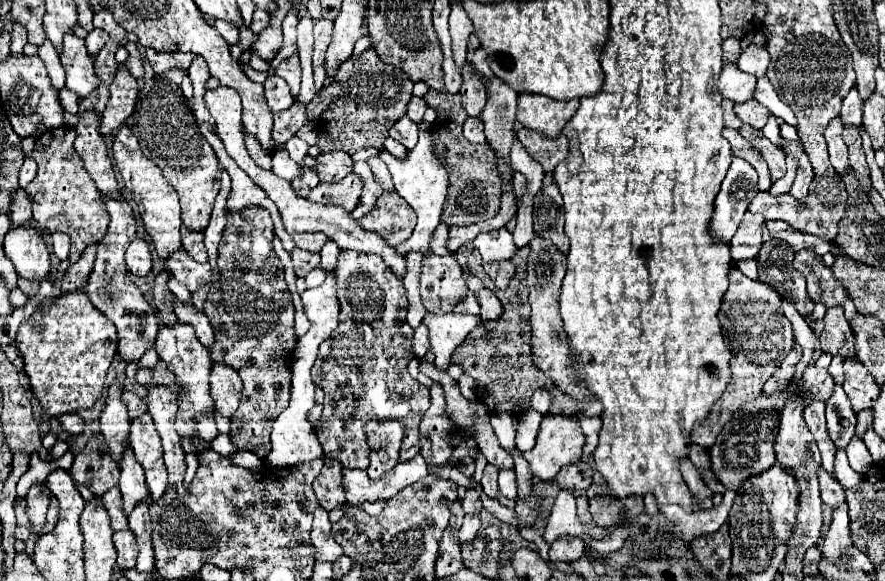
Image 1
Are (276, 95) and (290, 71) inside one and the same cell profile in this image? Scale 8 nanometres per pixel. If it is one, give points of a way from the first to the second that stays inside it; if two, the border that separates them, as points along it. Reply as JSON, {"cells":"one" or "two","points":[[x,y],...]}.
{"cells":"two","points":[[272,72],[274,74],[277,74],[279,77],[282,77],[287,82],[290,92],[294,95],[295,98]]}

